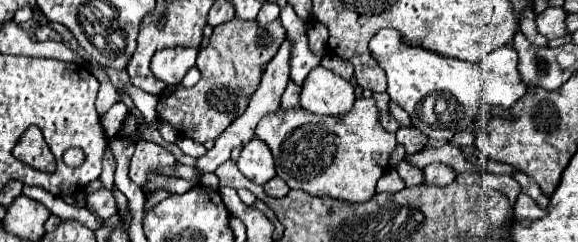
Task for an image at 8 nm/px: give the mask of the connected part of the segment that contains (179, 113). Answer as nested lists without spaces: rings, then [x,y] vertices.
[[[233,19],[213,29],[209,45],[201,49],[197,57],[197,67],[201,71],[199,83],[189,89],[177,89],[171,97],[159,101],[159,117],[173,123],[183,135],[199,143],[217,139],[227,129],[227,125],[245,111],[249,97],[261,81],[265,65],[273,59],[273,55],[285,41],[285,29],[279,19],[265,29],[263,37],[261,33],[263,31],[255,21],[241,19]]]

